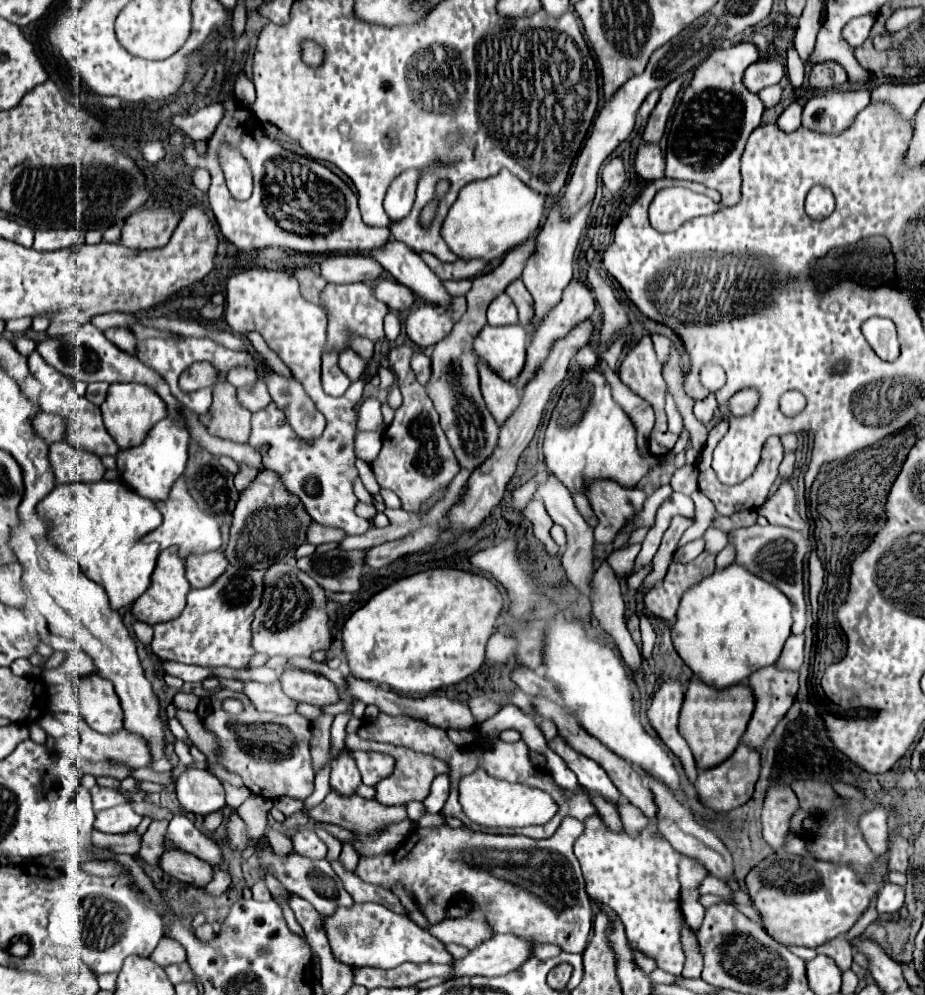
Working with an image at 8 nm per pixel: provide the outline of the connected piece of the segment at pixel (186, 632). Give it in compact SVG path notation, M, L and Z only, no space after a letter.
M228 566L214 584L200 590L190 590L188 604L180 618L154 626L154 640L150 644L152 652L160 660L172 660L204 668L248 668L250 658L256 654L250 644L250 624L254 620L254 610L260 606L260 596L264 588L262 576L262 570Z

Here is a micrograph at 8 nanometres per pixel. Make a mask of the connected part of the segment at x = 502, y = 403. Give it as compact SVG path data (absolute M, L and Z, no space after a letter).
M480 364L480 386L488 412L494 416L498 424L504 424L508 416L518 408L520 394L512 382L498 378L488 366Z

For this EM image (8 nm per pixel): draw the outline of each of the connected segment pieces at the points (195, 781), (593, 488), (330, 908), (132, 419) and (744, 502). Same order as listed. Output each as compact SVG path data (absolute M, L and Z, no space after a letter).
M186 768L176 780L176 794L186 812L208 816L224 808L224 786L208 770Z
M594 480L588 484L588 500L598 516L594 540L598 544L612 544L626 524L642 510L646 492L640 488L622 488L612 480Z
M264 844L258 846L258 852L260 852L262 868L266 872L274 872L286 890L308 900L322 916L330 916L338 906L352 906L354 904L352 896L348 896L346 888L340 884L340 878L336 876L336 872L332 872L332 866L328 860L308 860L298 854L290 854L288 858L280 858L278 854L272 852L272 848L266 848Z
M112 384L108 390L108 398L100 406L100 410L104 416L104 426L114 442L120 446L120 450L140 446L148 430L152 430L154 424L168 416L166 404L160 400L160 396L142 384Z
M722 420L722 422L718 422L718 424L710 430L706 445L704 450L702 450L702 456L700 456L700 460L698 460L698 470L700 470L698 490L714 502L716 514L722 514L722 516L732 516L734 512L740 512L740 510L756 510L756 508L760 508L760 506L764 504L766 496L768 496L770 486L772 486L774 480L778 478L778 466L780 466L780 462L782 462L782 458L784 458L784 448L782 448L780 438L778 438L778 436L770 436L770 438L766 440L766 444L764 444L764 452L762 452L760 466L758 466L758 470L756 470L750 478L746 478L742 484L736 484L736 486L726 486L726 484L718 482L718 478L716 478L714 472L712 472L710 462L712 462L712 452L714 452L714 448L716 448L716 444L720 442L720 438L724 436L724 432L726 432L728 428L728 422Z

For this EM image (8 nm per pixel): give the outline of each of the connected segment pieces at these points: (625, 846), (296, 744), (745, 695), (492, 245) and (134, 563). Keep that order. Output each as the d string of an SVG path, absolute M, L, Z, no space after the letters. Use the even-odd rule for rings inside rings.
M600 816L586 818L586 830L574 844L574 854L582 866L586 892L608 904L622 918L628 942L634 950L656 960L656 966L668 974L680 976L684 954L680 946L682 912L678 886L680 854L660 838L652 838L656 824L652 822L640 838L632 840L622 834L612 834Z
M216 690L210 694L212 712L204 718L204 728L216 736L220 760L218 764L230 772L242 776L244 786L268 800L290 796L296 800L306 800L314 788L314 770L310 758L310 720L300 714L272 716L258 712L242 692ZM226 698L236 698L244 704L240 714L224 712L222 702Z
M696 678L690 680L684 696L684 706L680 712L678 730L688 742L700 770L714 768L716 764L722 764L728 756L732 756L732 752L740 744L742 734L746 732L752 712L754 712L754 698L748 686L738 684L728 690L714 690ZM720 708L726 708L726 710L720 710Z
M500 170L496 176L476 180L460 190L444 218L440 236L444 236L444 242L460 260L480 258L494 262L538 232L544 216L544 200L544 196L530 190L520 178L508 170Z
M100 480L92 484L58 484L44 500L38 502L36 512L50 524L50 542L56 546L56 550L74 558L82 566L84 574L106 590L112 610L130 606L142 592L146 592L156 558L160 554L160 546L140 544L140 538L162 524L162 514L158 512L154 502L138 496L122 482Z

